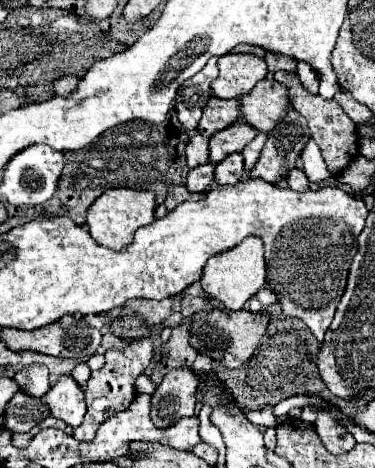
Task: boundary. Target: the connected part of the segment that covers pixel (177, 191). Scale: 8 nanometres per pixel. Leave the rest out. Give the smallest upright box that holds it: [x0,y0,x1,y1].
[165,184,201,210]

